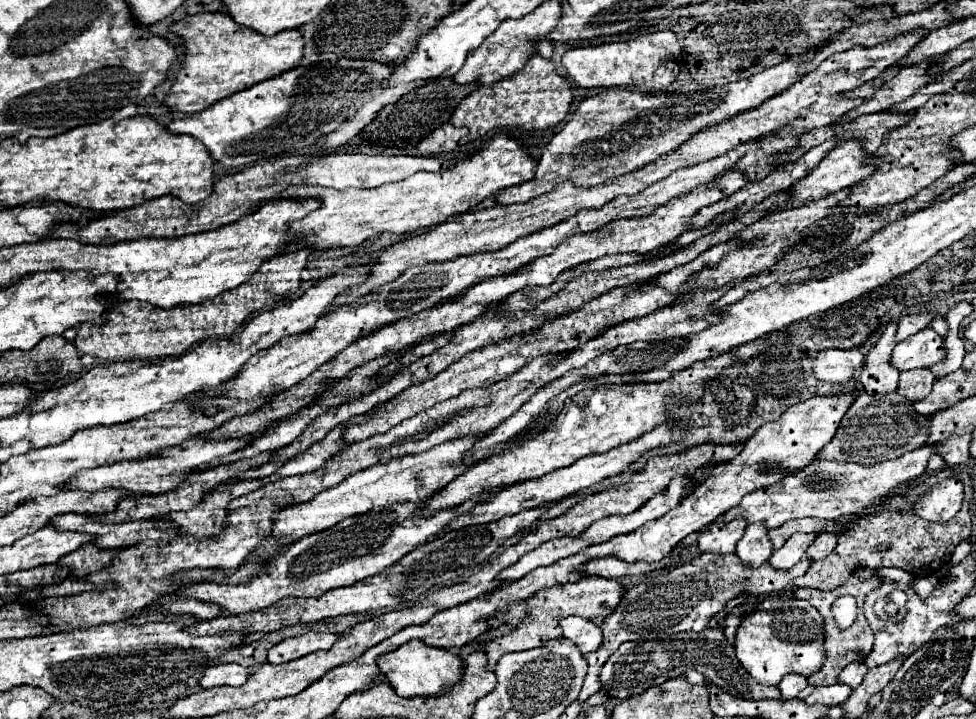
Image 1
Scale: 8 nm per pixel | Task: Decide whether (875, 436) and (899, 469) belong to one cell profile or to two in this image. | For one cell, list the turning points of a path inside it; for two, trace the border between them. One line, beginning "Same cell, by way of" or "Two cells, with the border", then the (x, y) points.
Two cells, with the border (817, 458), (837, 460), (838, 462), (860, 463), (862, 466), (869, 466), (895, 460), (897, 457), (901, 457), (901, 455), (914, 451), (926, 444)

